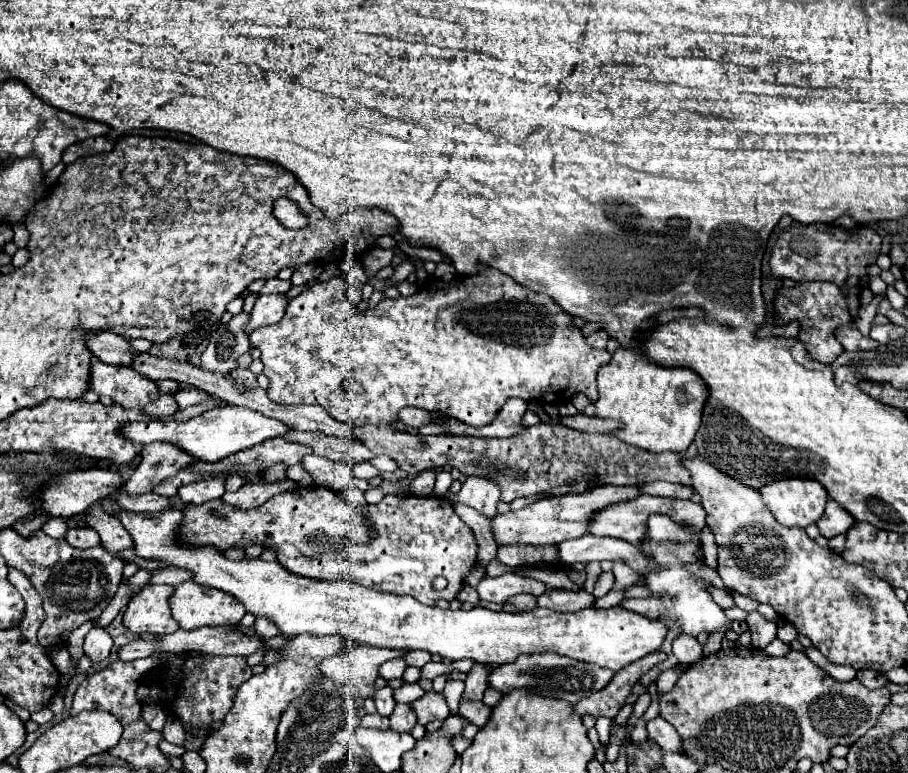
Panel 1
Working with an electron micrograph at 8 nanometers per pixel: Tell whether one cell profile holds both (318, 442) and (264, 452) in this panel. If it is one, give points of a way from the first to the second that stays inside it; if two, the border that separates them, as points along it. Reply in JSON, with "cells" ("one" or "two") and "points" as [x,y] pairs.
{"cells":"two","points":[[283,436],[283,439],[286,439],[287,441],[302,443],[303,445],[310,447],[312,449],[312,452]]}

